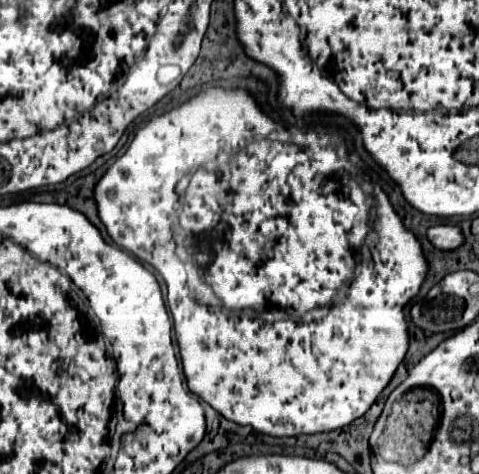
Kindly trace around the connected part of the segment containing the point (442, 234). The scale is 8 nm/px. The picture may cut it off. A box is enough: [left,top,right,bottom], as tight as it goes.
[427,225,463,251]

